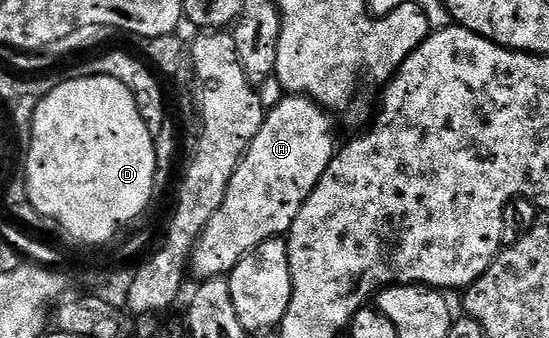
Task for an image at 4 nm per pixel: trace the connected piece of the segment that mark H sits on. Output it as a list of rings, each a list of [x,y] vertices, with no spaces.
[[[285,95],[273,109],[265,112],[258,135],[254,135],[240,166],[230,179],[230,187],[226,191],[226,199],[222,199],[222,207],[214,211],[210,223],[206,223],[202,235],[196,240],[190,269],[197,273],[197,278],[224,277],[231,273],[247,253],[254,251],[258,243],[266,243],[272,237],[284,237],[287,234],[298,211],[302,211],[318,179],[322,179],[326,167],[338,152],[338,140],[336,141],[336,133],[332,130],[331,120],[333,118],[324,106],[316,104],[311,97],[295,95]]]

